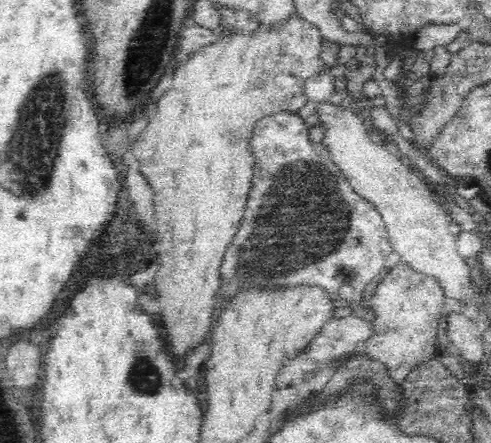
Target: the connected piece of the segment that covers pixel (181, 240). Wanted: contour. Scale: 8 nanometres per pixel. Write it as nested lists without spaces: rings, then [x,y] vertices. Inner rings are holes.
[[[296,14],[287,24],[282,24],[279,27],[264,31],[257,27],[256,30],[258,30],[258,34],[248,36],[248,38],[246,38],[246,36],[232,36],[230,40],[220,40],[220,42],[212,44],[210,48],[204,48],[204,50],[200,49],[192,58],[188,59],[186,64],[180,63],[180,68],[178,68],[176,74],[174,74],[172,92],[168,92],[168,94],[164,94],[164,96],[160,98],[156,116],[153,115],[150,120],[148,120],[148,126],[146,126],[145,131],[130,150],[139,162],[138,171],[146,178],[152,192],[154,192],[152,206],[154,206],[154,226],[156,226],[156,246],[158,246],[156,254],[162,254],[160,260],[158,260],[158,264],[162,264],[162,266],[158,266],[158,272],[156,272],[156,278],[154,278],[154,288],[156,288],[154,292],[158,294],[156,297],[158,301],[160,301],[160,304],[162,304],[162,312],[160,312],[159,315],[160,322],[162,322],[162,330],[164,330],[164,336],[166,336],[166,344],[168,344],[170,354],[172,354],[176,360],[182,360],[188,352],[192,352],[192,350],[198,348],[200,344],[208,342],[214,317],[216,316],[216,310],[219,307],[218,288],[221,287],[223,282],[223,276],[221,275],[221,268],[224,262],[223,258],[234,235],[240,228],[249,197],[249,190],[252,186],[254,159],[252,159],[250,149],[248,149],[250,130],[252,130],[255,123],[264,116],[269,116],[270,114],[281,111],[298,112],[308,101],[303,89],[305,81],[328,70],[328,66],[326,66],[320,57],[322,40],[320,31],[318,31],[318,28],[312,24],[312,22],[308,22],[305,18]]]

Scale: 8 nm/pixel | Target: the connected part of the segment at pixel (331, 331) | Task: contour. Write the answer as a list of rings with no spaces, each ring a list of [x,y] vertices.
[[[348,315],[333,318],[306,346],[307,356],[316,364],[325,360],[338,359],[349,352],[364,348],[366,340],[375,333],[373,322]]]

